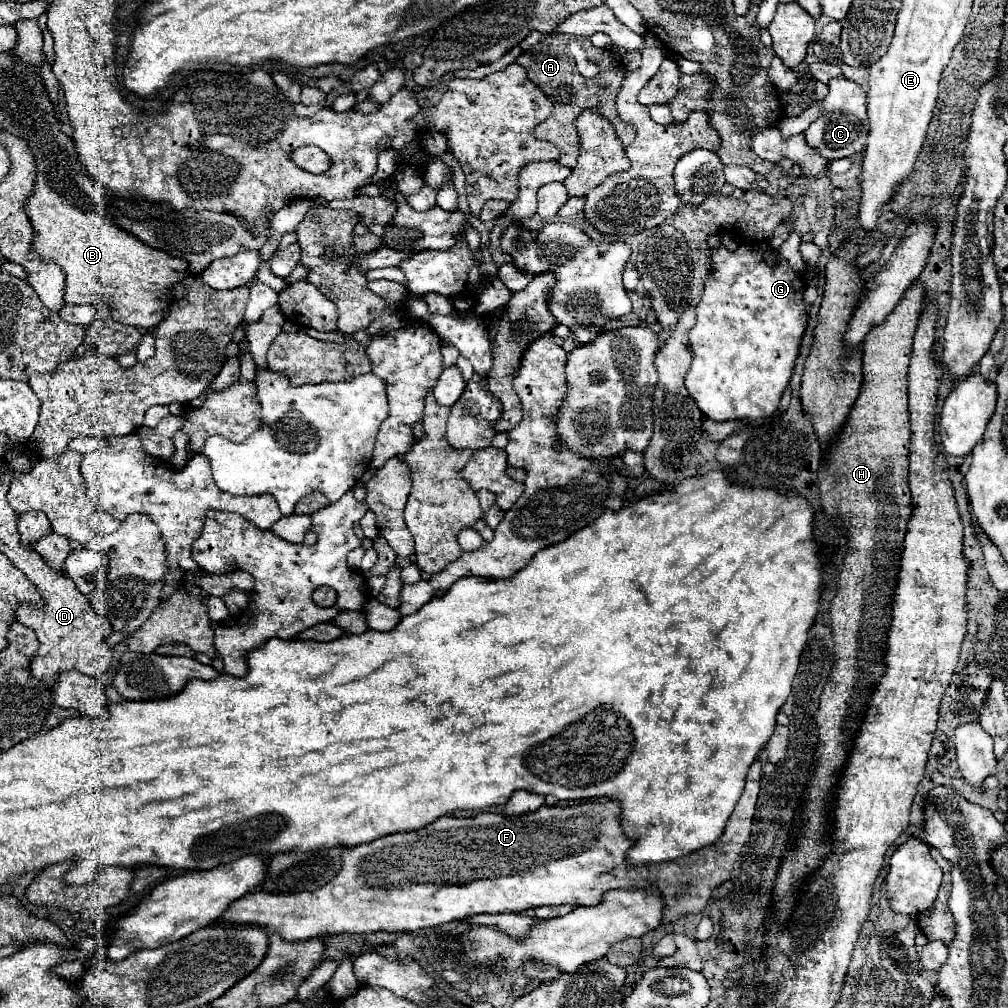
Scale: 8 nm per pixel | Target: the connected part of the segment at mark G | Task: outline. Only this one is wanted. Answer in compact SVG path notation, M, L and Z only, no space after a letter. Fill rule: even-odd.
M725 246L711 250L713 276L707 280L701 302L697 304L697 324L689 332L693 348L693 364L685 376L685 386L701 412L715 420L765 420L775 414L785 386L799 354L799 342L805 332L807 320L803 318L803 290L805 282L795 274L787 260L781 258L779 266L771 268L763 262L763 254L751 246L741 246L729 252Z

